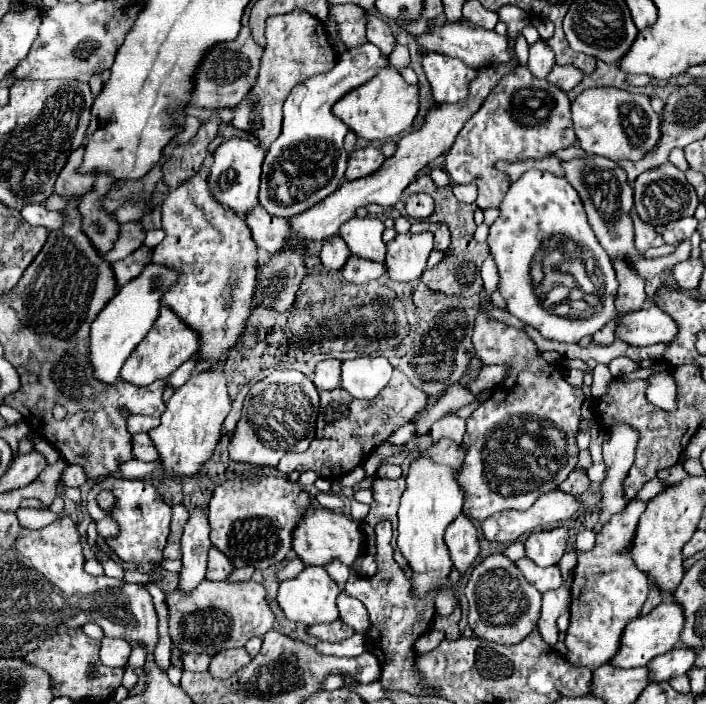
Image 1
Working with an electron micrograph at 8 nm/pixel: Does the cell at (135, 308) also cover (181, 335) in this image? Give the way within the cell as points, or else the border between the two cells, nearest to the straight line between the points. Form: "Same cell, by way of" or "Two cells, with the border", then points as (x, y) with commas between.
Two cells, with the border (119, 376), (130, 353), (140, 344), (140, 341), (144, 340), (148, 331), (152, 329), (152, 325), (154, 325), (159, 317), (161, 305)

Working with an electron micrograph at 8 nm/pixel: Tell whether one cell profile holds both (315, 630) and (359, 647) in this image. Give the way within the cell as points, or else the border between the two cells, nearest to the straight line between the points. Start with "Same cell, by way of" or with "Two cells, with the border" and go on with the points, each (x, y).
Two cells, with the border (319, 642), (341, 643), (342, 641), (348, 640), (350, 639), (350, 637), (353, 637), (356, 633)

